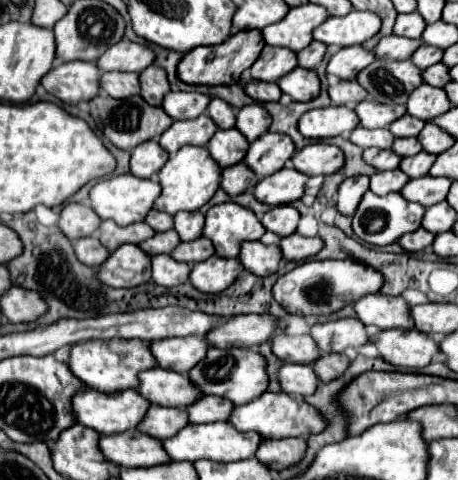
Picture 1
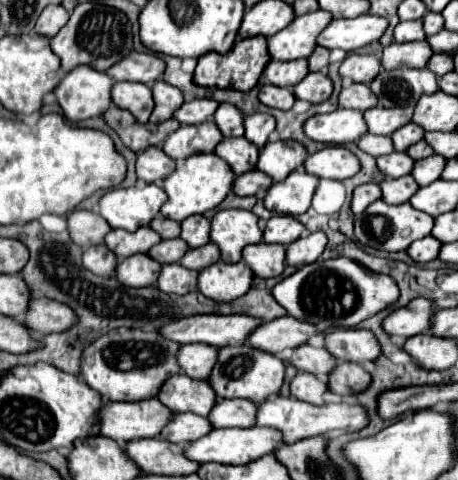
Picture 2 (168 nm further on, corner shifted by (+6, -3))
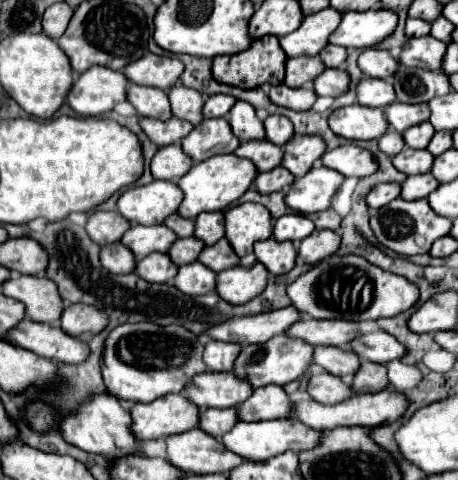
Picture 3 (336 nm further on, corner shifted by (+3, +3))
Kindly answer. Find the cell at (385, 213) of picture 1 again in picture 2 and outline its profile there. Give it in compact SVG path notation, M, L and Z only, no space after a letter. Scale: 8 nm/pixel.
M375 200L367 206L367 210L361 216L355 216L355 238L363 246L373 246L375 250L387 250L387 252L399 252L407 250L407 246L417 240L431 234L433 218L425 212L415 210L411 204L397 204L389 206L383 200Z

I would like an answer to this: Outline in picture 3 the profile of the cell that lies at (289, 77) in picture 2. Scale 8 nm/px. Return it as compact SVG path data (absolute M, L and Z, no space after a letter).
M300 56L300 58L288 58L286 62L286 80L284 84L288 84L290 88L300 88L300 86L310 86L312 80L322 74L326 70L324 62L320 60L320 56Z

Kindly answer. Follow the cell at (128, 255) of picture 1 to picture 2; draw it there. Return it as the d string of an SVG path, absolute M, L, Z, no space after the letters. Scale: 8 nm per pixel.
M133 254L131 258L125 258L117 264L115 276L123 286L143 288L151 286L157 280L157 274L161 272L161 264L153 262L147 254Z

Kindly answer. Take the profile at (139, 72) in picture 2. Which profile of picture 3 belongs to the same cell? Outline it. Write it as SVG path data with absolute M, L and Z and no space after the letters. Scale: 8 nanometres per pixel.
M152 52L124 68L124 74L130 82L140 86L154 86L160 90L170 90L180 80L182 72L184 64L178 58L156 56Z

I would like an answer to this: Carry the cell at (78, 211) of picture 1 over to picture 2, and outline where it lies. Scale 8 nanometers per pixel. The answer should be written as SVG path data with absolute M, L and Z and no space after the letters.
M73 210L67 214L67 232L77 246L101 244L111 226L95 212Z

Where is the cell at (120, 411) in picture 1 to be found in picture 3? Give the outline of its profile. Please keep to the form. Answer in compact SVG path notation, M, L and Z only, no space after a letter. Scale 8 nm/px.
M168 394L148 404L134 404L132 408L132 432L140 440L158 440L172 434L182 434L198 426L198 406L190 400L184 400L184 394Z

